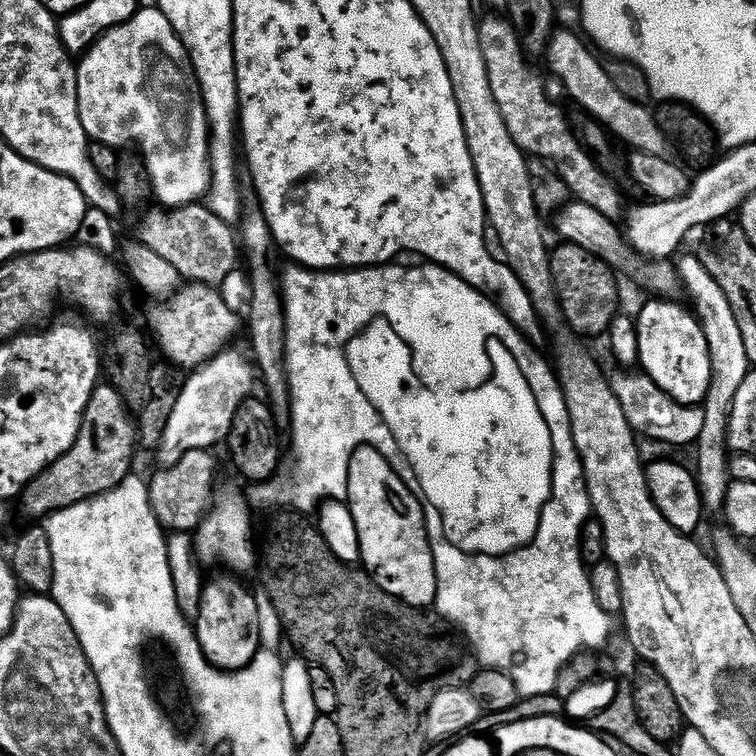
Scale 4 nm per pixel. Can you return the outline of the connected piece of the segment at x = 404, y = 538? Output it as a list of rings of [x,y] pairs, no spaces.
[[[353,447],[350,452],[351,477],[347,496],[351,527],[360,540],[361,554],[367,555],[368,564],[376,569],[376,575],[387,589],[407,596],[407,601],[414,602],[414,606],[423,606],[434,580],[434,560],[429,555],[425,509],[411,487],[403,488],[392,477],[394,468],[386,457],[374,447],[363,447]]]

